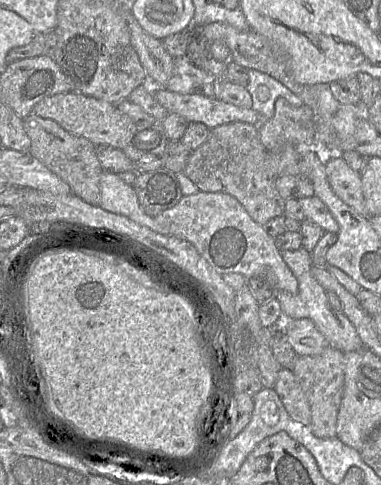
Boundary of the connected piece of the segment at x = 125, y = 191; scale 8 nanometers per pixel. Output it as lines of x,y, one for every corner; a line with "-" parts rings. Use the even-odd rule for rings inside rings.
104,171
100,179
101,202
100,207
108,212
123,215
139,225
148,227
154,232
162,234
162,227
155,218
148,216
141,208
134,188
126,184
121,177
113,172

